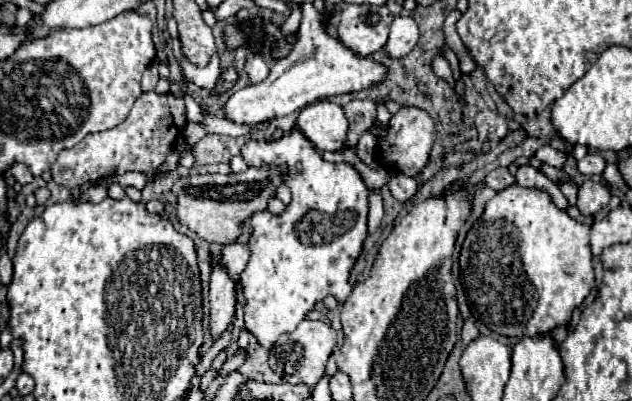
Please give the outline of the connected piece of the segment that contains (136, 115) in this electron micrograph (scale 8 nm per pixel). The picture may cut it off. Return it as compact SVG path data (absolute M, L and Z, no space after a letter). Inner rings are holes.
M156 92L142 94L122 124L118 124L112 130L86 136L86 140L78 142L74 148L62 150L56 162L52 164L52 178L54 182L66 188L74 188L104 176L112 168L116 168L118 174L124 174L128 170L152 172L164 162L166 152L174 148L180 136L180 120L186 120L184 116L186 110L182 98L174 98L172 94L156 94Z

